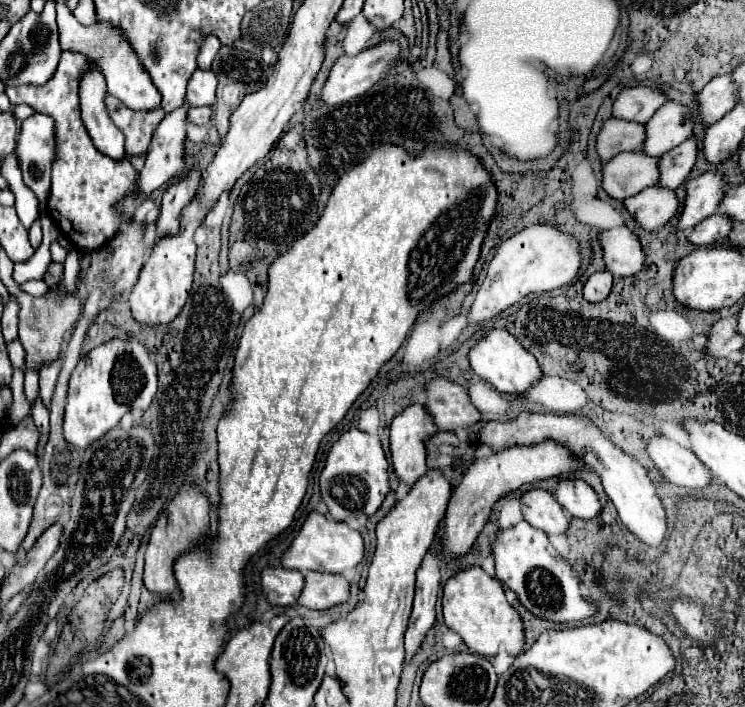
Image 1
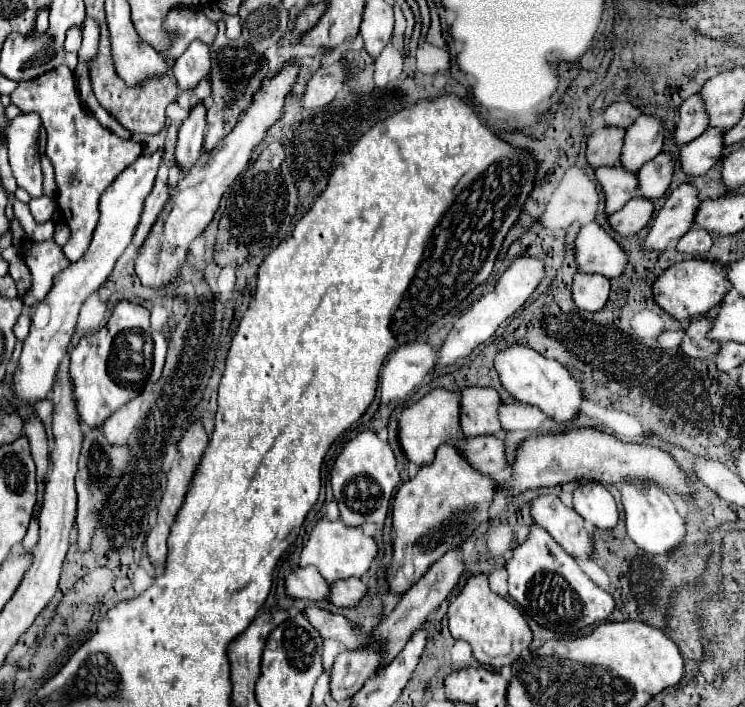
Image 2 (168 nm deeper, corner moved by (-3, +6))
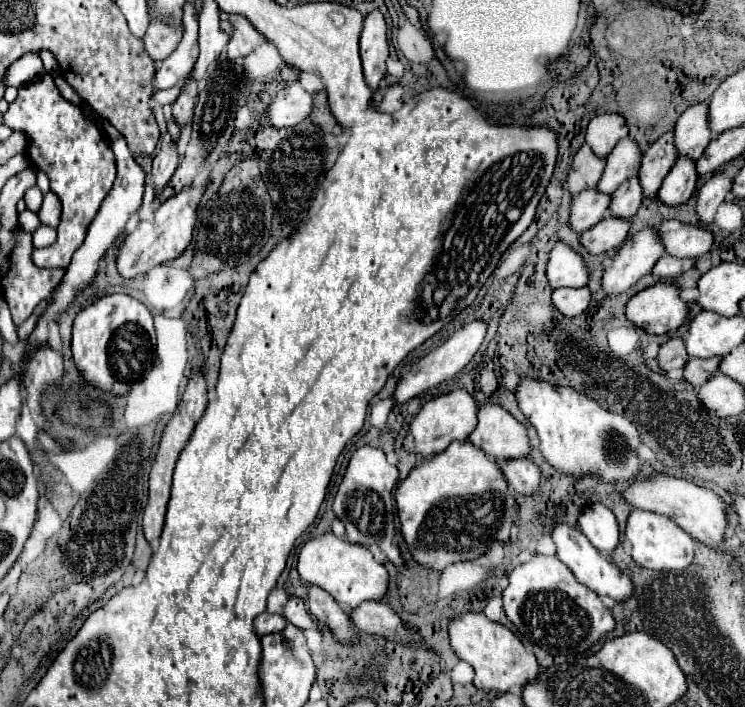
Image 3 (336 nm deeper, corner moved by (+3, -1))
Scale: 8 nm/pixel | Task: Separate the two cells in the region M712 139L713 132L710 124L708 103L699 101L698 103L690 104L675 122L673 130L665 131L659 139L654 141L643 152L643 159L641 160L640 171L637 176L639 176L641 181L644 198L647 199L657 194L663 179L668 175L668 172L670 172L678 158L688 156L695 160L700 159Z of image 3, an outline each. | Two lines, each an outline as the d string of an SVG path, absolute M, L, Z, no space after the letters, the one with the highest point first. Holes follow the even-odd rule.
M699 101L690 104L675 122L673 132L679 158L700 159L713 139L708 103Z
M673 130L665 131L643 152L637 176L640 178L645 199L657 194L663 179L668 175L678 158L678 148L674 143Z

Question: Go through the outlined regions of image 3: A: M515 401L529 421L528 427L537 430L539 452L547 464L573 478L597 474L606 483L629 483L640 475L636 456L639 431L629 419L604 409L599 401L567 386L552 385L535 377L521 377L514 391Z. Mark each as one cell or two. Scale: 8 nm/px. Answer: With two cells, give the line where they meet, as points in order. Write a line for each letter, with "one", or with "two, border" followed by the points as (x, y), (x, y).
A: one

